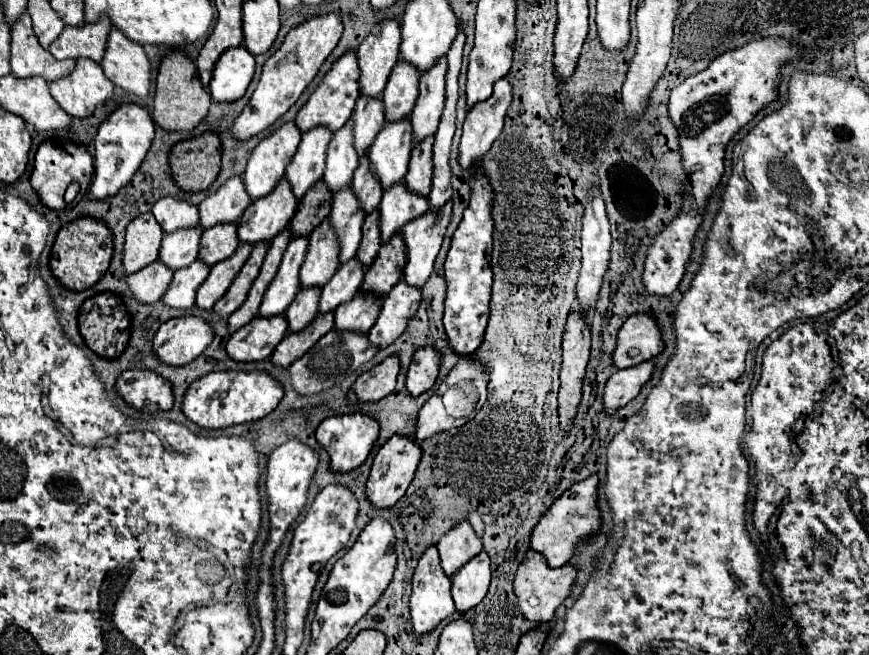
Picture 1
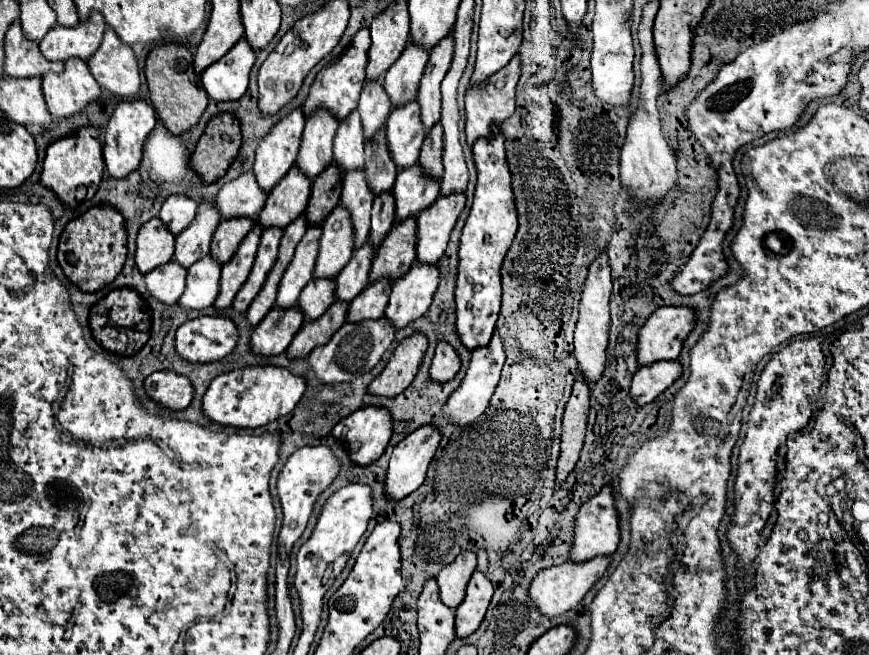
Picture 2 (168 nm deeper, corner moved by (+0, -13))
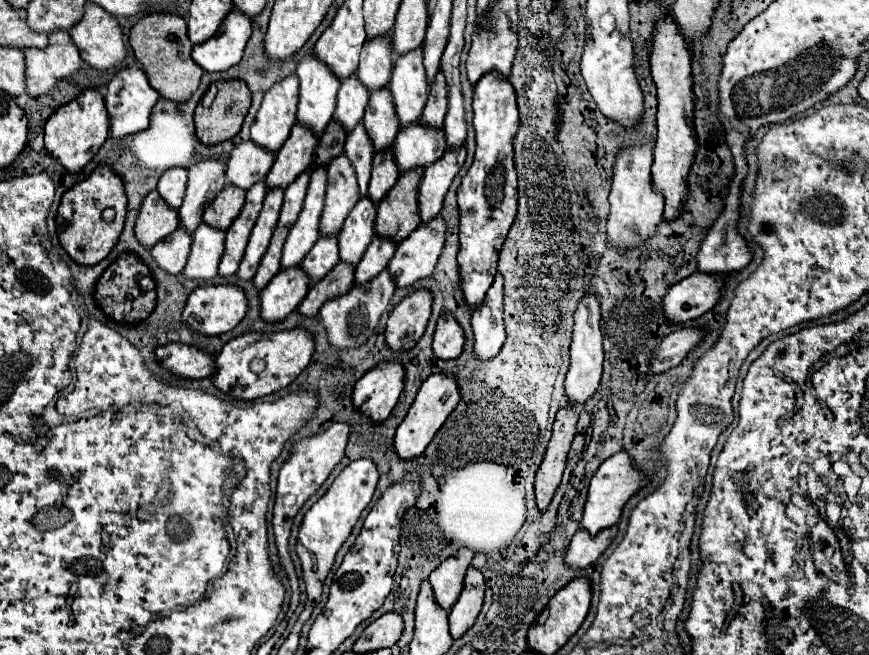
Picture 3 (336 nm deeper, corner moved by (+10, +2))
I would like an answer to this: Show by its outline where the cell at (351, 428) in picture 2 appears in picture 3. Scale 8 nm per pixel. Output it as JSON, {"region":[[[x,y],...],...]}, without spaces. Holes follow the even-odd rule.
{"region":[[[400,362],[376,364],[356,382],[354,406],[374,422],[386,420],[404,390],[404,378],[406,368]]]}

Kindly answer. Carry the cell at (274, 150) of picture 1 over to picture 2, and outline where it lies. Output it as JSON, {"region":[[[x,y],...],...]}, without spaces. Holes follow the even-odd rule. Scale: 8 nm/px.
{"region":[[[296,109],[274,125],[272,131],[260,141],[256,149],[254,175],[264,193],[272,191],[274,185],[292,169],[302,141],[304,121],[302,111]]]}

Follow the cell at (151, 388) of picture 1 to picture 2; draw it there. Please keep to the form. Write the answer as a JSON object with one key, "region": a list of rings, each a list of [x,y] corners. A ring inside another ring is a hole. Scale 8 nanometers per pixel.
{"region":[[[158,371],[144,379],[148,397],[170,411],[182,411],[192,401],[192,385],[186,377],[174,371]]]}

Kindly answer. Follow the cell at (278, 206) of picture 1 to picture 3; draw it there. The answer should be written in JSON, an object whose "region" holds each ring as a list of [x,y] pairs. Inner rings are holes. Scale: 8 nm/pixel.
{"region":[[[294,124],[288,140],[284,146],[276,152],[276,160],[272,164],[272,170],[266,176],[268,188],[286,188],[296,180],[296,176],[314,164],[314,148],[318,144],[318,136],[308,132],[308,128],[302,128],[300,124]]]}

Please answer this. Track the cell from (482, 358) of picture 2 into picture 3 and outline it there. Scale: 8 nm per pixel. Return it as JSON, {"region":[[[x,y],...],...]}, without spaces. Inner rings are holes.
{"region":[[[502,274],[496,276],[494,284],[486,292],[486,300],[474,308],[472,314],[472,330],[474,330],[474,352],[478,354],[480,360],[488,360],[496,356],[506,340],[504,332],[504,322],[502,322],[502,302],[504,298],[504,278]]]}

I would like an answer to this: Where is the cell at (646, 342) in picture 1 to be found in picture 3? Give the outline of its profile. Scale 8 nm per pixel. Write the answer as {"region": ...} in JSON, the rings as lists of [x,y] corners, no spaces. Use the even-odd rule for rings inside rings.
{"region":[[[694,272],[682,282],[674,284],[664,296],[664,312],[670,322],[688,322],[710,312],[718,300],[726,276],[706,276]]]}

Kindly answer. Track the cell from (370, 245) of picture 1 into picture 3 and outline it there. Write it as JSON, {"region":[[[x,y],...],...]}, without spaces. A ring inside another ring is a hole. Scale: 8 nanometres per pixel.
{"region":[[[390,148],[386,152],[376,152],[368,198],[374,204],[378,204],[388,194],[388,190],[396,184],[396,180],[398,180],[398,168],[394,168],[394,156],[390,156]]]}

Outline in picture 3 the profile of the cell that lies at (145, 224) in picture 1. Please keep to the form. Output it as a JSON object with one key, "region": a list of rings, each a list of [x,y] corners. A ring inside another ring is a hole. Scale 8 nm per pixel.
{"region":[[[150,192],[140,208],[136,220],[136,236],[138,240],[152,248],[156,242],[164,240],[178,228],[178,210],[170,208],[158,192]]]}

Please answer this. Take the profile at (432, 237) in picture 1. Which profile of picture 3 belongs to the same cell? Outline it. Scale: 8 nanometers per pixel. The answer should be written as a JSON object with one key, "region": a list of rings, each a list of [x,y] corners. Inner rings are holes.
{"region":[[[466,146],[458,148],[458,152],[446,152],[442,160],[436,160],[434,164],[430,164],[430,168],[424,170],[418,192],[418,208],[422,222],[428,222],[434,216],[438,216],[442,200],[452,184],[452,178],[462,168],[464,158],[466,158]]]}

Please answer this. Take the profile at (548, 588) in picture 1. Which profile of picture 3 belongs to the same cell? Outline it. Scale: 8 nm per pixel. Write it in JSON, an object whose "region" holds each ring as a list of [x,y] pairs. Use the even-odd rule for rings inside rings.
{"region":[[[610,526],[608,530],[600,530],[596,536],[590,536],[586,530],[578,530],[568,546],[566,564],[572,568],[586,568],[594,564],[596,558],[610,546],[618,532],[618,526]]]}

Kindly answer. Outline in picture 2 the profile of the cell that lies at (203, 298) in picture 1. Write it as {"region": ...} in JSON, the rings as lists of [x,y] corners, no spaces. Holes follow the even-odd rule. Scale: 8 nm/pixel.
{"region":[[[254,227],[252,233],[246,235],[246,239],[240,243],[236,255],[222,265],[222,279],[220,279],[220,293],[214,301],[214,309],[226,309],[232,305],[234,295],[238,293],[238,289],[244,285],[244,281],[250,275],[254,257],[256,257],[256,249],[260,243],[260,229]]]}

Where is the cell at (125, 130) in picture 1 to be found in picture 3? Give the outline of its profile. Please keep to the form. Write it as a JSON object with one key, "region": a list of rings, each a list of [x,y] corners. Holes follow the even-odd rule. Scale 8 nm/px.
{"region":[[[140,66],[122,68],[108,84],[108,94],[106,94],[106,108],[110,114],[110,134],[114,138],[122,138],[122,136],[146,130],[150,122],[150,112],[158,102],[158,98],[160,94],[150,86],[146,72]]]}

